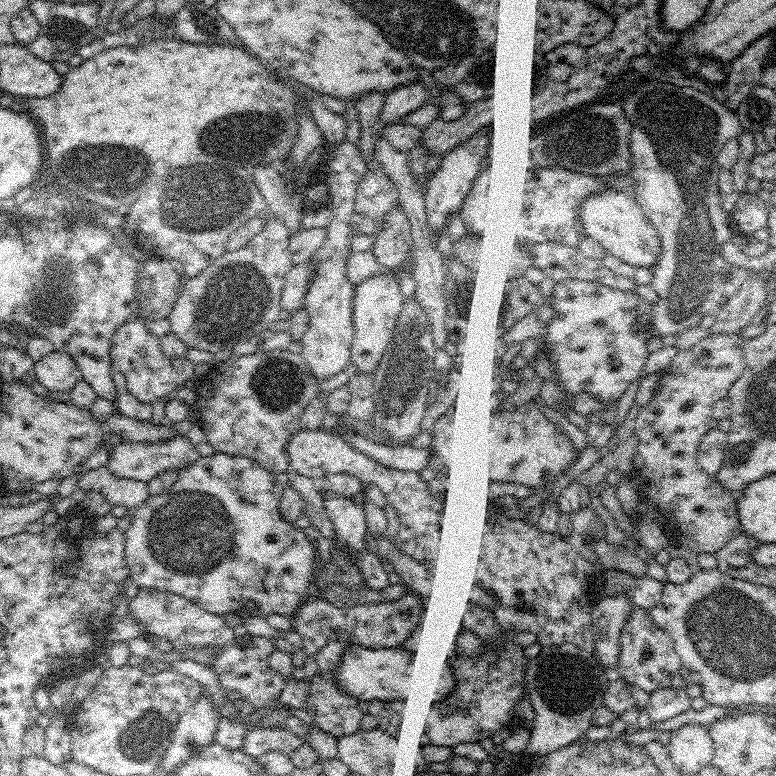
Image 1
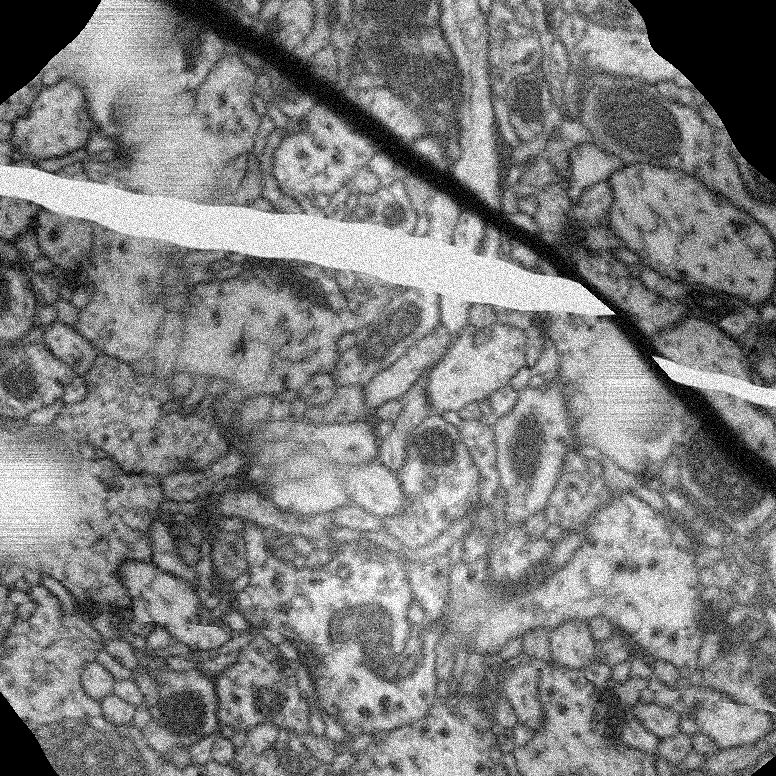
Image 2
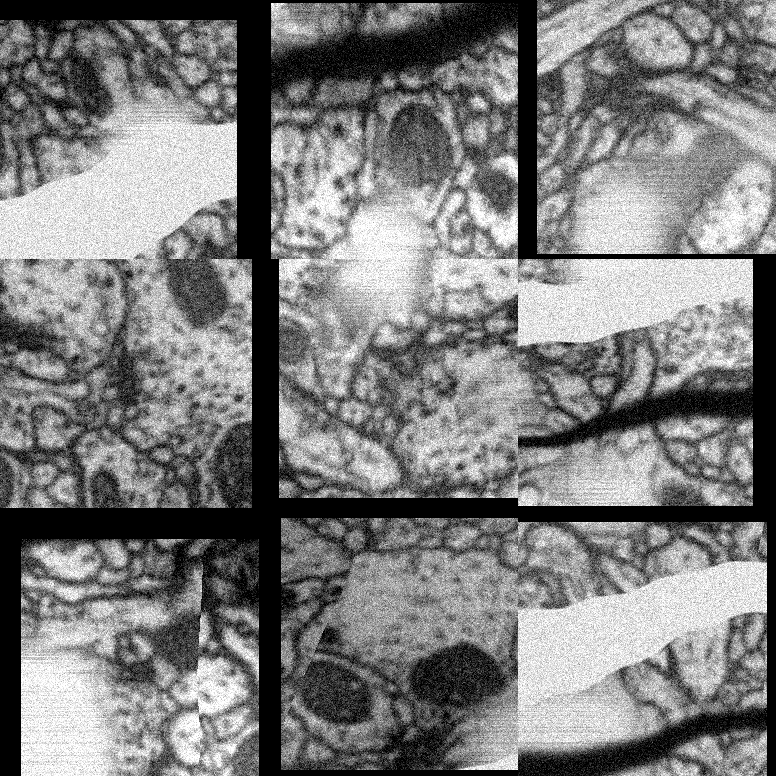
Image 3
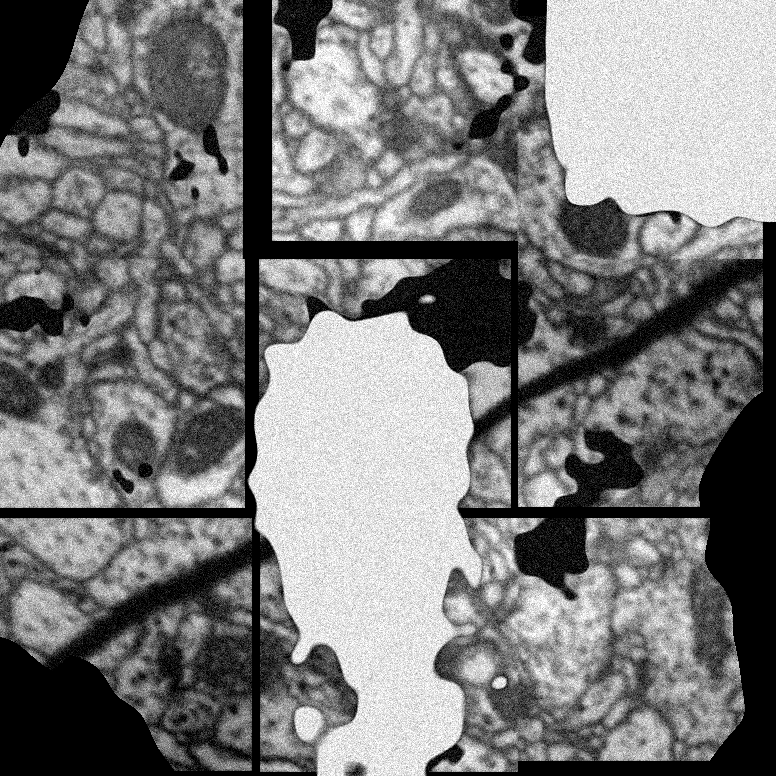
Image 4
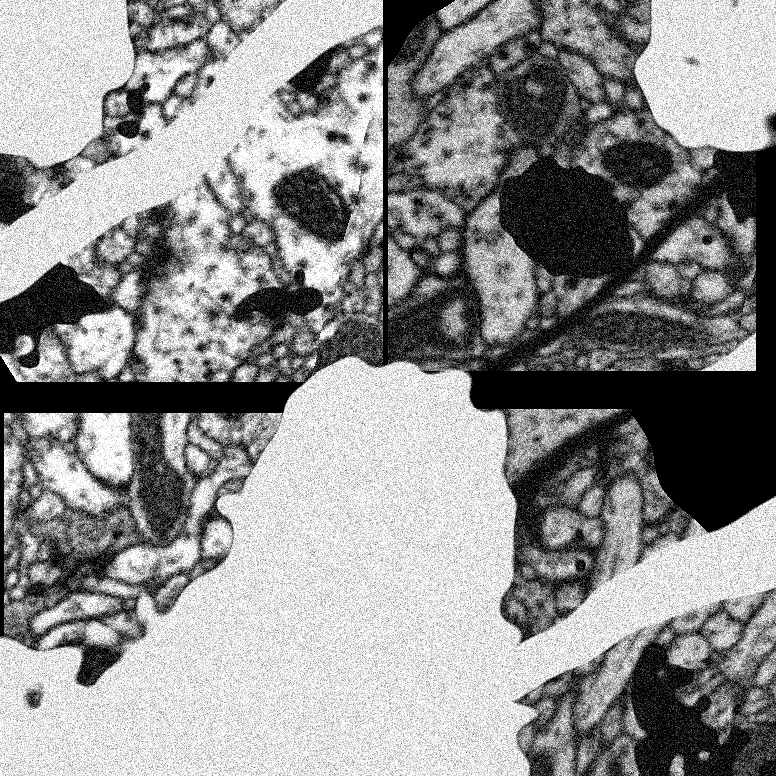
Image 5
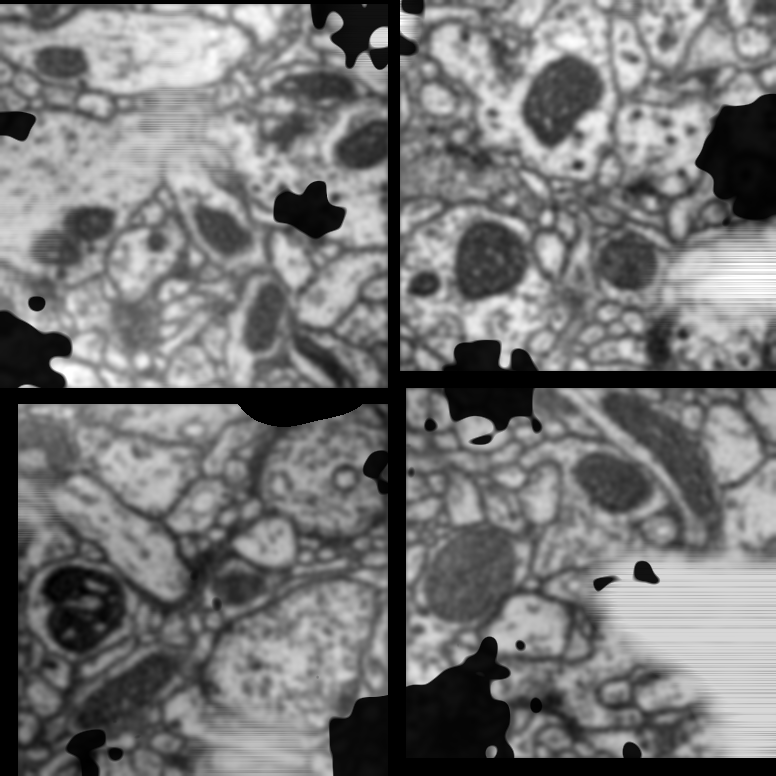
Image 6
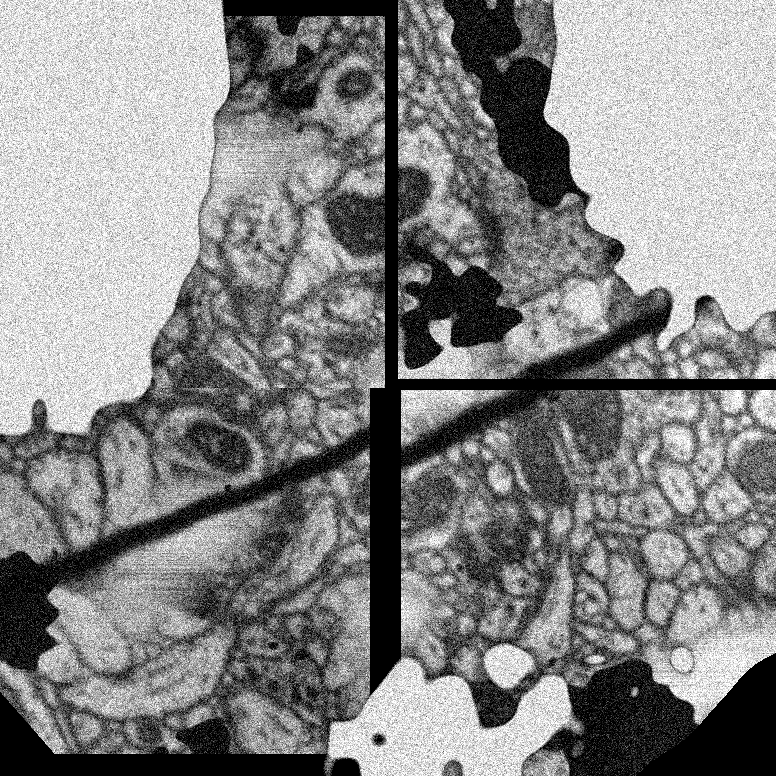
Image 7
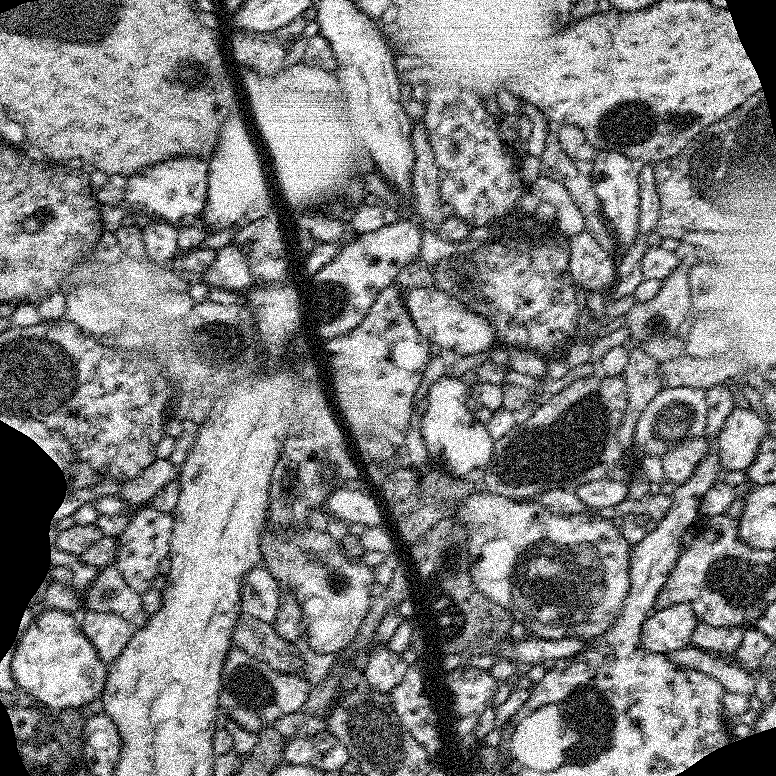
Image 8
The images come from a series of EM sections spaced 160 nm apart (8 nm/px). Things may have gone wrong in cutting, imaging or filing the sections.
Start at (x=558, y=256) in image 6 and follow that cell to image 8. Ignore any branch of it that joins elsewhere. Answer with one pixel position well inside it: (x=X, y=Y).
(x=385, y=669)

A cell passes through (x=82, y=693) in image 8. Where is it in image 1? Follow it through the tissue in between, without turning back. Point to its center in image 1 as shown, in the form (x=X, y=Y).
(x=774, y=510)

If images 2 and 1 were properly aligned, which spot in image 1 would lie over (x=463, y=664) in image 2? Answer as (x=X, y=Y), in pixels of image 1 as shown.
(x=134, y=496)

